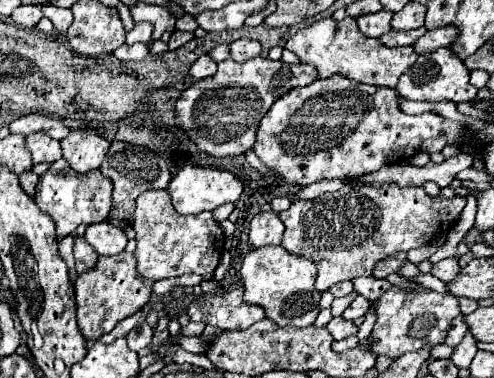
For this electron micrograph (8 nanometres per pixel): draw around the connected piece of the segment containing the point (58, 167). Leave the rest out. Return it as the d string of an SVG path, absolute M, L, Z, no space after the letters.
M59 159L51 165L51 169L39 177L37 183L37 193L35 193L35 203L51 215L51 219L57 225L57 241L63 237L71 235L81 223L91 225L91 223L101 223L107 219L111 211L111 181L101 175L101 171L89 171L89 173L73 173L69 165L65 165L65 159Z

